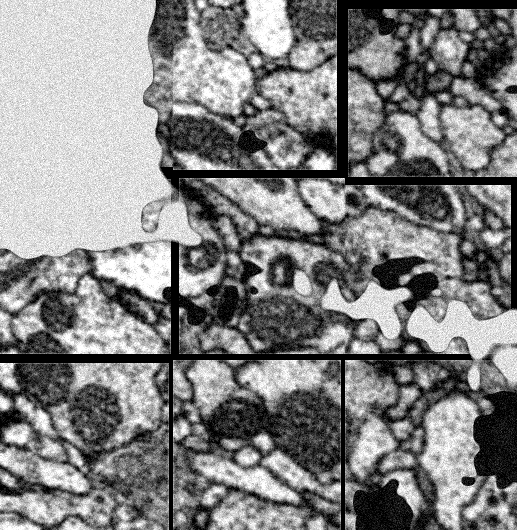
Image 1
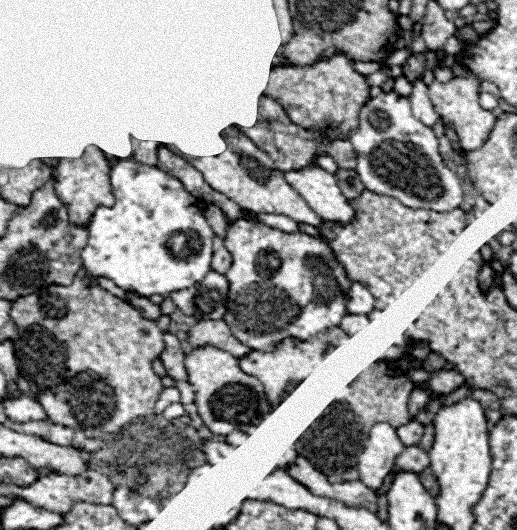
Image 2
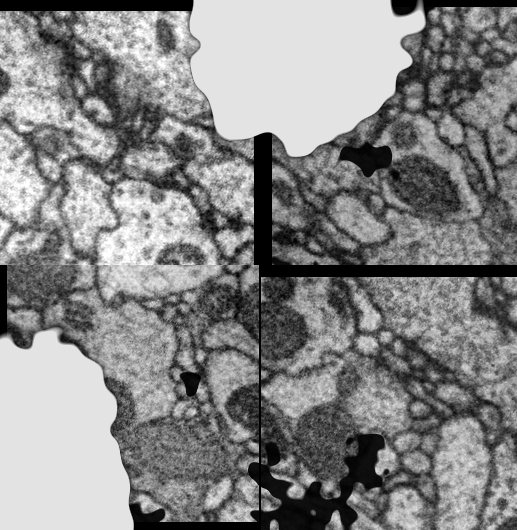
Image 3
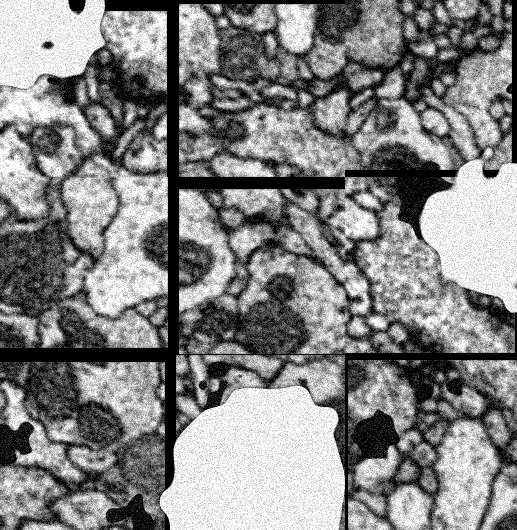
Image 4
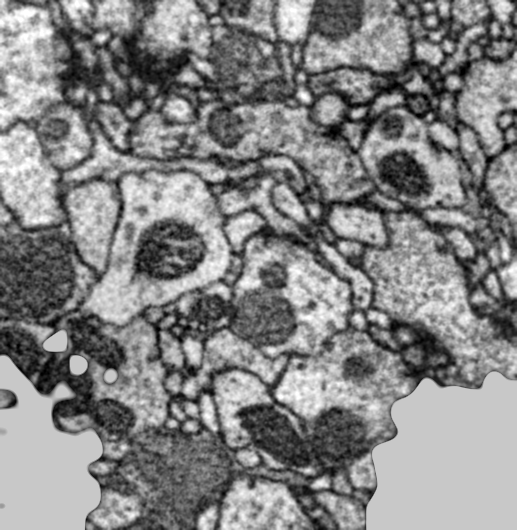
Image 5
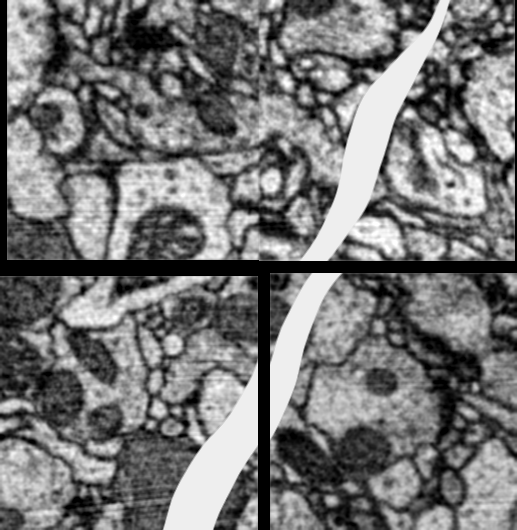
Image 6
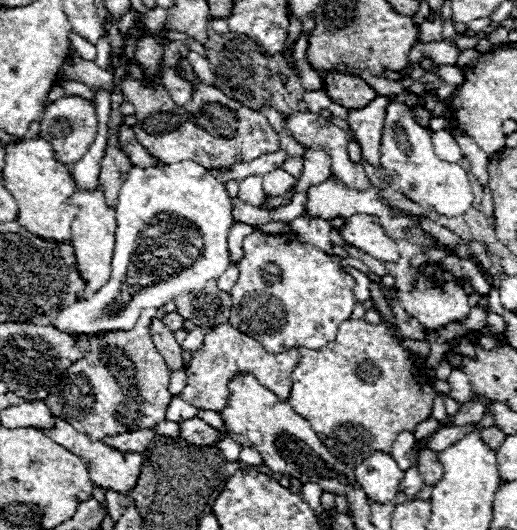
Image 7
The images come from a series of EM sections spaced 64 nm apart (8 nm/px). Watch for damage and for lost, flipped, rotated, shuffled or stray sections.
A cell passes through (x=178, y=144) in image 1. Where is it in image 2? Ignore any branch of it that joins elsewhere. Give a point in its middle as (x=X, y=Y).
(x=228, y=160)

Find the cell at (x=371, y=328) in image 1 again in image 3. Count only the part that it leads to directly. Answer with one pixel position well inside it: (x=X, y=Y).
(x=368, y=317)

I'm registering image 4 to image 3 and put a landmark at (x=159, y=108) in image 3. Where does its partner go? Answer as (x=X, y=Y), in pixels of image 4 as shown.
(x=158, y=108)

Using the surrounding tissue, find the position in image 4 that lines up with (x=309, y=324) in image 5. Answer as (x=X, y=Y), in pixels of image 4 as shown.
(x=315, y=336)

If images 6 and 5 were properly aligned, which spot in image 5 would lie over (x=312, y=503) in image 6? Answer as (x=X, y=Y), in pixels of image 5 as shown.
(x=293, y=491)

